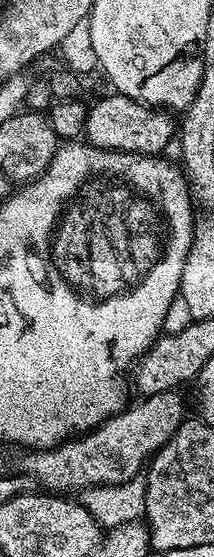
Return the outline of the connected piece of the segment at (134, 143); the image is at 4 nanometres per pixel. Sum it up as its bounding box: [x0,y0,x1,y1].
[83,92,175,157]

